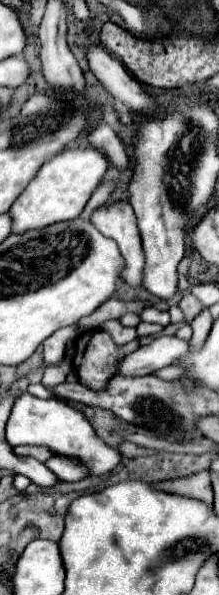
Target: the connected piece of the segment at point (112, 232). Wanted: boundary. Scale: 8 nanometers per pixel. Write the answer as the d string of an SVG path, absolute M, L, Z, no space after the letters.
M127 201L105 203L91 213L91 221L105 237L119 245L119 251L125 257L125 269L121 275L123 281L139 287L143 281L145 257L141 251L141 237L131 205Z

